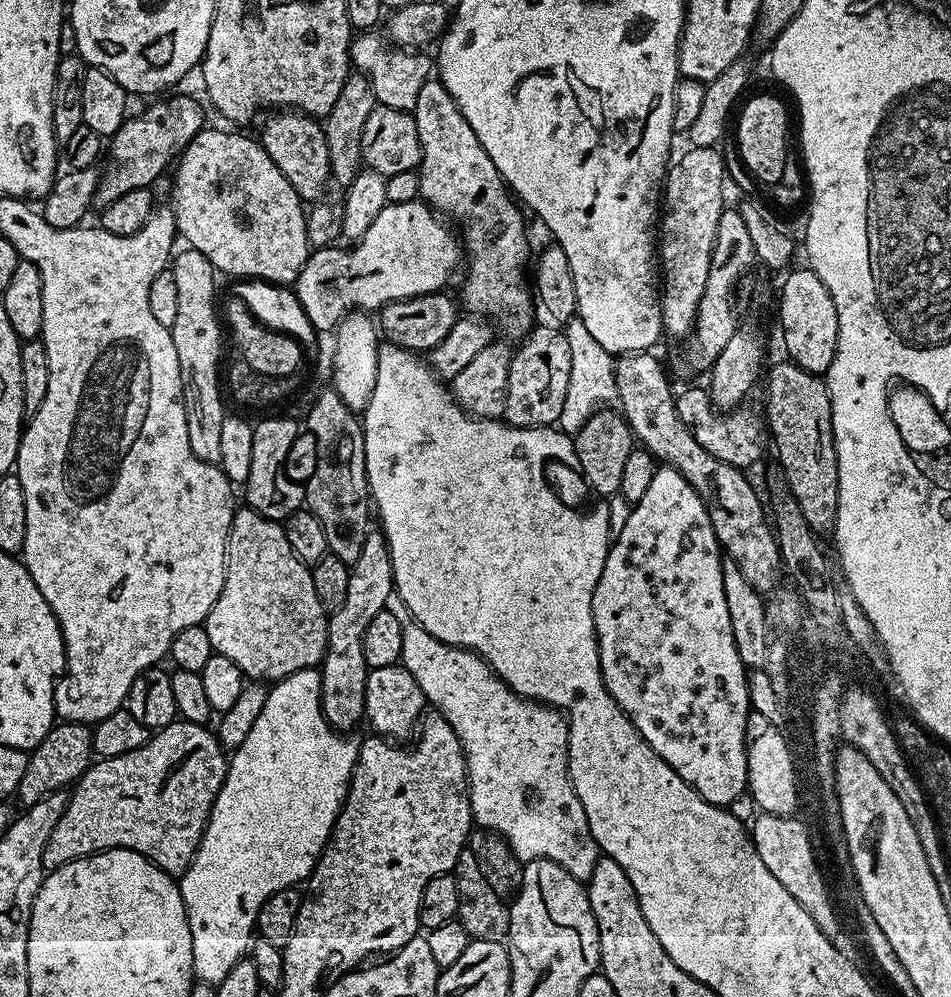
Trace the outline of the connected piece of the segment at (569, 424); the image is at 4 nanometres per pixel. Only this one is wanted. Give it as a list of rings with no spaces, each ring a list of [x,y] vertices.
[[[573,318],[565,324],[563,332],[570,344],[570,374],[558,428],[561,432],[575,434],[597,409],[609,403],[607,400],[616,400],[616,366],[613,353],[594,342],[590,330],[586,330],[579,318]]]

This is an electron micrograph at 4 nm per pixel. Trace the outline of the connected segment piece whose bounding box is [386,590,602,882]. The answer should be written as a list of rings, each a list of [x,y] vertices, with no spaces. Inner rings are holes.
[[[395,590],[390,598],[386,598],[386,611],[394,614],[402,626],[400,664],[408,671],[410,678],[418,682],[425,701],[444,716],[446,722],[450,722],[454,734],[458,736],[468,767],[468,801],[472,807],[473,821],[481,829],[500,835],[517,860],[553,860],[574,874],[576,880],[587,882],[594,874],[594,866],[600,861],[602,853],[590,834],[586,810],[582,810],[582,802],[568,776],[567,719],[557,709],[541,704],[539,700],[527,700],[518,695],[476,652],[438,642],[434,634],[412,619],[410,610]]]

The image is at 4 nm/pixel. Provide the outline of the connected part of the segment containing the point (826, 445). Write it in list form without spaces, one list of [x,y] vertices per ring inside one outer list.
[[[791,362],[783,363],[774,365],[768,372],[766,428],[770,436],[772,432],[772,440],[776,443],[776,452],[780,455],[778,464],[788,483],[788,491],[797,500],[806,522],[816,534],[831,533],[836,527],[838,514],[838,458],[832,433],[832,403],[828,385],[817,373],[802,370]]]

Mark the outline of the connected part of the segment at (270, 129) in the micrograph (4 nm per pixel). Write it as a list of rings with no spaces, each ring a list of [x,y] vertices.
[[[276,110],[264,124],[264,129],[258,134],[258,141],[266,150],[266,154],[274,160],[274,165],[286,176],[294,190],[304,202],[316,202],[329,191],[330,188],[330,154],[326,150],[326,134],[323,123],[319,119],[304,115],[295,110]]]

